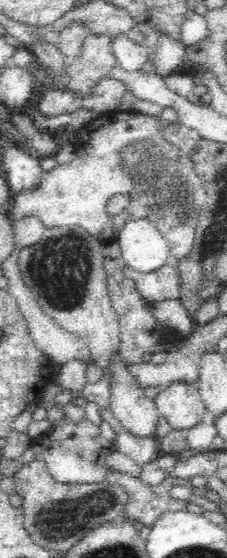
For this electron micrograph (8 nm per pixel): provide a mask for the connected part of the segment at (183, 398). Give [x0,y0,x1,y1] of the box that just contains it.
[153,383,207,429]

